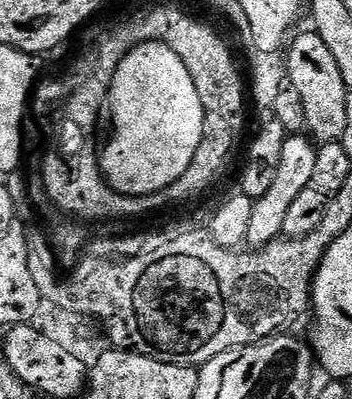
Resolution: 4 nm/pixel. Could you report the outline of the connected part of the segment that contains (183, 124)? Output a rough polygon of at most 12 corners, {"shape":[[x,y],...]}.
{"shape":[[142,43],[109,96],[107,182],[170,189],[203,140],[197,85]]}

